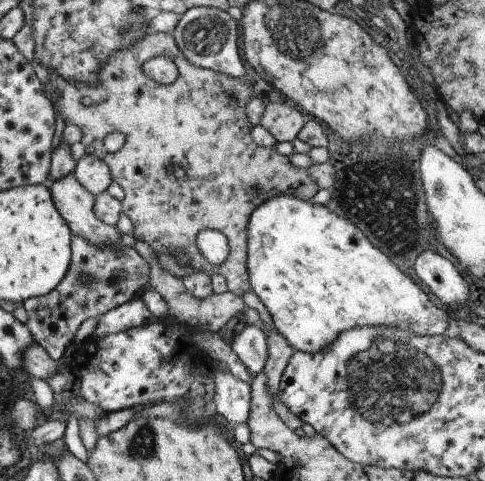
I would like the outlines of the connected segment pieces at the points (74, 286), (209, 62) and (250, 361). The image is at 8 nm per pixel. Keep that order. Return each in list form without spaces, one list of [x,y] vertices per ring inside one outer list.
[[[71,236],[70,262],[65,276],[47,294],[29,297],[21,305],[26,314],[29,334],[35,338],[51,360],[60,361],[65,348],[73,338],[81,322],[100,317],[112,308],[137,299],[149,288],[149,266],[138,252],[121,244],[89,244],[81,236]]]
[[[189,8],[179,16],[179,22],[172,32],[177,48],[191,64],[220,74],[225,74],[231,78],[244,77],[245,68],[239,58],[237,46],[237,24],[227,12],[218,8]]]
[[[247,324],[243,329],[232,336],[230,347],[247,368],[249,381],[255,374],[263,370],[267,360],[267,334],[261,330],[261,325]]]

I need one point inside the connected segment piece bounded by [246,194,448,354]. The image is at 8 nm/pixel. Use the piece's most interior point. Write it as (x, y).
(316, 274)

